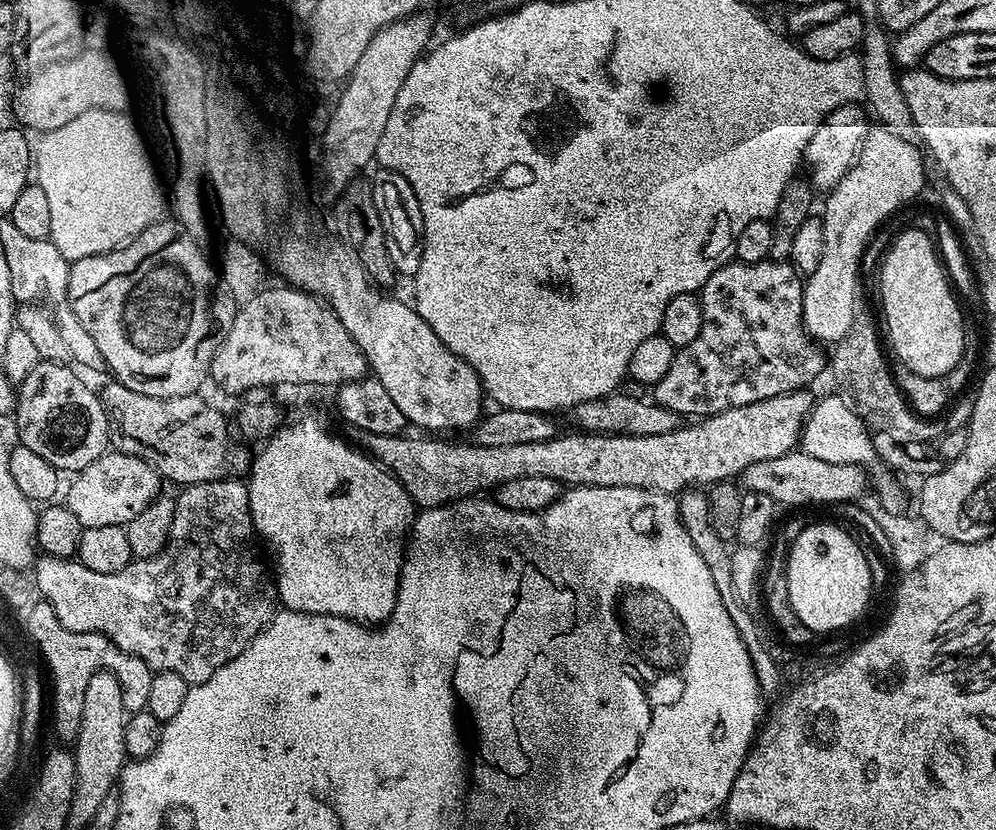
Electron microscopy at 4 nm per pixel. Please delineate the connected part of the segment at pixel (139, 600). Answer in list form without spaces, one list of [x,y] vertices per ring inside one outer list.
[[[225,478],[201,484],[189,484],[181,492],[184,493],[175,497],[176,509],[174,510],[172,537],[168,540],[168,545],[157,556],[151,556],[145,560],[134,558],[126,567],[114,574],[98,574],[98,570],[90,570],[86,565],[81,564],[79,559],[44,554],[35,561],[34,581],[35,591],[47,600],[48,604],[54,606],[54,612],[58,614],[58,620],[62,622],[62,626],[75,632],[101,632],[124,652],[132,652],[136,656],[141,656],[155,671],[174,670],[174,674],[182,674],[182,678],[191,686],[201,684],[206,678],[210,678],[210,674],[214,674],[214,670],[235,658],[270,623],[278,611],[278,597],[273,573],[270,571],[269,565],[267,568],[263,558],[256,553],[256,544],[252,541],[254,529],[247,483],[240,478]]]

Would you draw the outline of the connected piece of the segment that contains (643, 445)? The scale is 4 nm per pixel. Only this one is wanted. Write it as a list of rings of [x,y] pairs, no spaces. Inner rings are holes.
[[[799,388],[796,392],[787,392],[786,394],[778,394],[774,398],[766,398],[762,402],[750,402],[746,406],[738,406],[737,408],[727,408],[721,412],[713,412],[697,422],[687,427],[681,426],[670,430],[666,434],[646,434],[645,436],[629,436],[627,434],[601,434],[599,432],[585,432],[583,430],[575,430],[569,436],[564,434],[557,434],[552,440],[546,442],[522,442],[518,446],[482,446],[475,442],[469,444],[459,444],[456,440],[431,440],[428,436],[406,436],[407,434],[399,435],[369,435],[367,437],[367,447],[387,467],[391,468],[401,480],[404,481],[409,492],[417,501],[420,500],[424,506],[447,506],[458,500],[466,500],[475,497],[477,494],[484,494],[489,490],[494,490],[500,485],[513,480],[514,478],[528,478],[537,474],[542,474],[542,478],[554,478],[560,481],[564,486],[579,486],[585,484],[586,486],[594,486],[601,488],[602,486],[634,486],[635,488],[645,488],[646,490],[654,490],[655,492],[666,492],[669,494],[679,494],[686,491],[687,488],[693,486],[711,486],[721,482],[731,481],[733,478],[739,477],[746,470],[746,466],[754,466],[754,462],[766,462],[766,458],[782,458],[782,454],[787,452],[797,451],[798,445],[801,443],[804,435],[804,424],[808,421],[808,416],[812,413],[812,408],[815,407],[818,401],[817,394],[812,393],[808,388]]]

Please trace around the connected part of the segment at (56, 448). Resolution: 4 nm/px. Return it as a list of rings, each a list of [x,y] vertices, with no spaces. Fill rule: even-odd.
[[[40,360],[18,384],[14,417],[19,443],[42,454],[61,473],[75,474],[109,451],[110,437],[103,399],[88,389],[75,367],[68,366],[59,360]]]

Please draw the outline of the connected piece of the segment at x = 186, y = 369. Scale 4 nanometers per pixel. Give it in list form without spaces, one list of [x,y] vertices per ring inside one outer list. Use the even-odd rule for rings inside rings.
[[[161,218],[155,224],[146,226],[139,234],[132,237],[126,244],[121,244],[112,252],[103,252],[97,256],[87,256],[81,260],[71,261],[68,270],[68,305],[74,310],[74,318],[82,322],[86,334],[94,338],[98,350],[102,350],[104,368],[112,371],[117,381],[124,384],[130,390],[138,390],[138,394],[150,394],[150,398],[182,398],[194,396],[201,391],[200,387],[209,383],[212,375],[212,363],[230,330],[230,326],[236,317],[236,304],[234,298],[224,287],[217,269],[212,269],[210,261],[204,257],[205,249],[188,239],[181,230],[180,225],[172,218]]]

